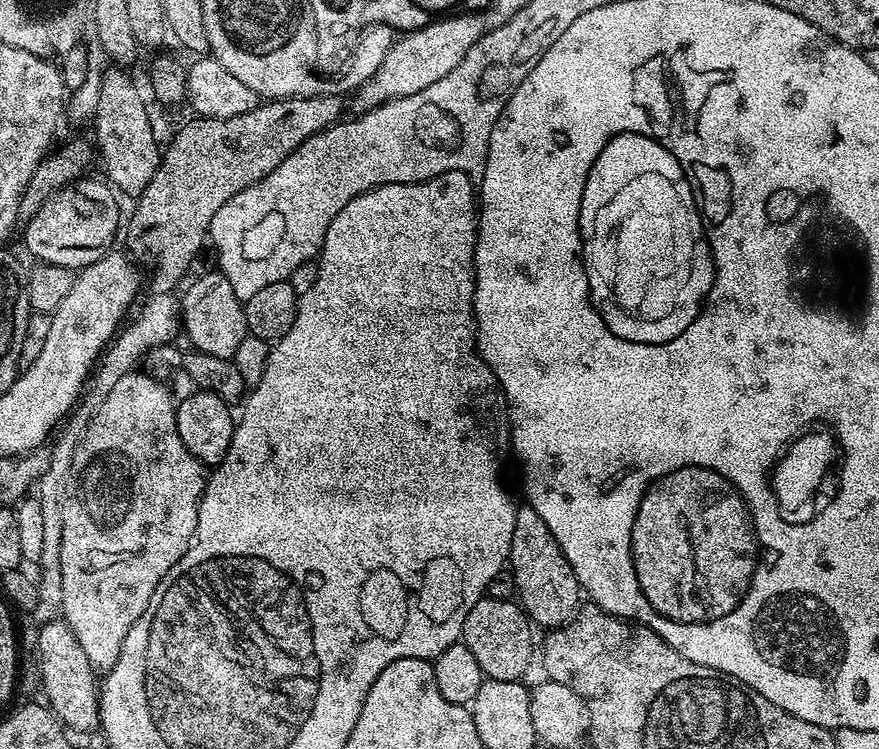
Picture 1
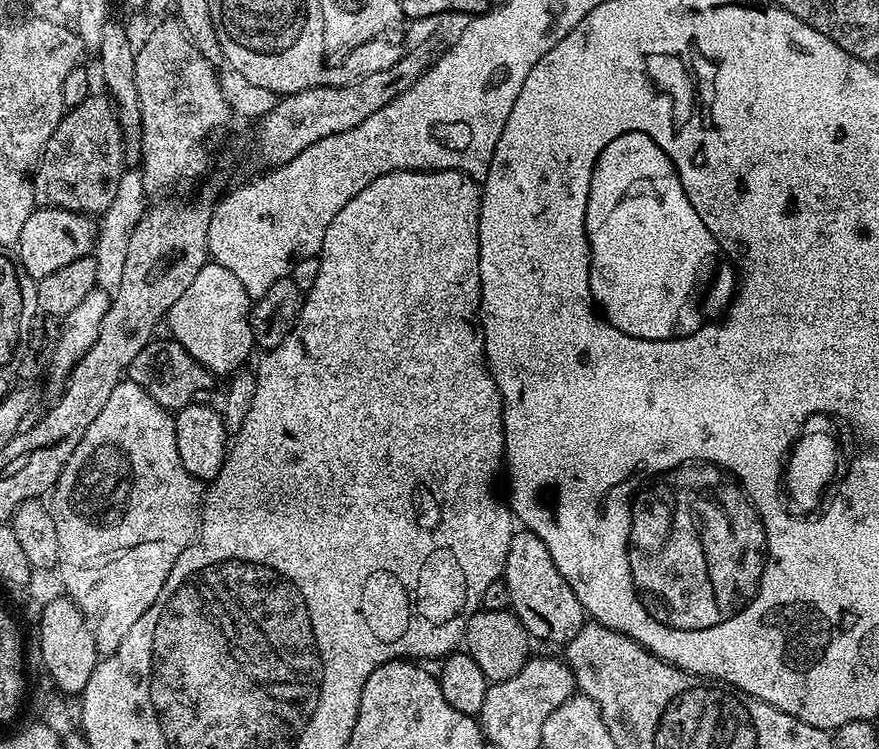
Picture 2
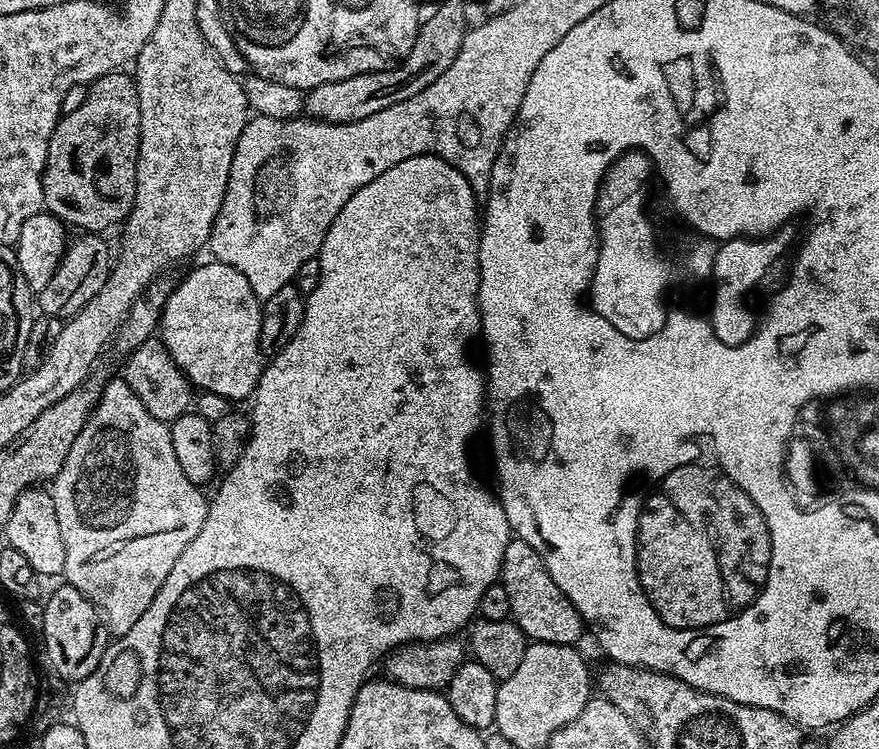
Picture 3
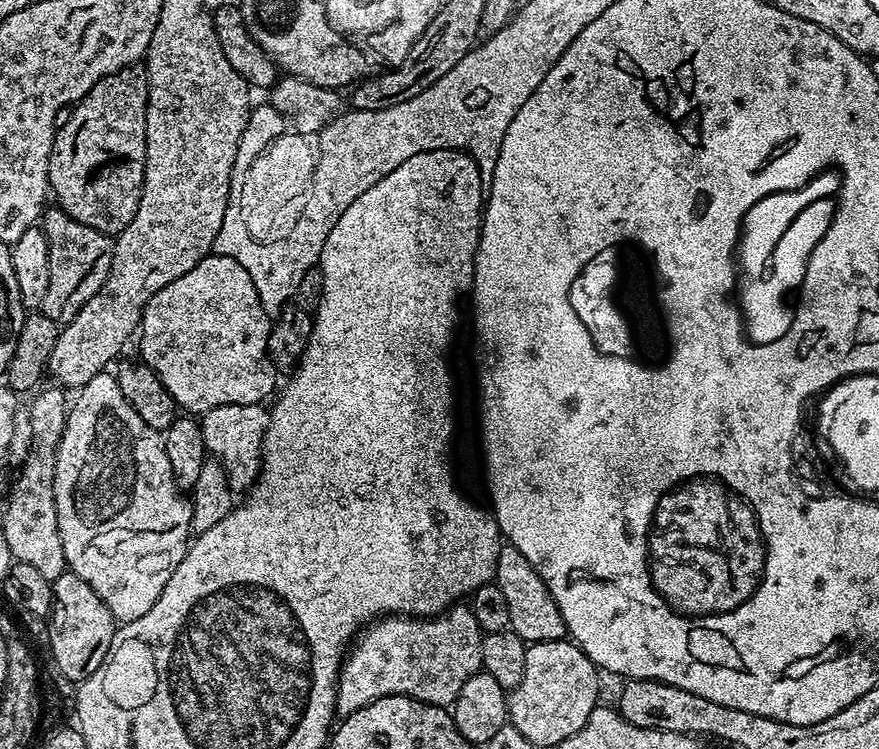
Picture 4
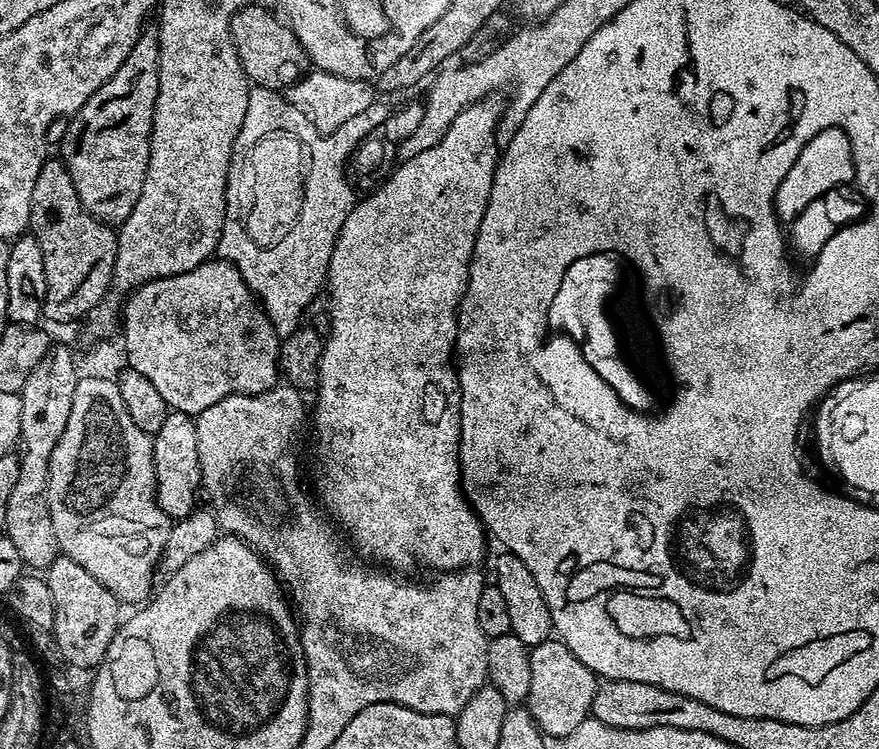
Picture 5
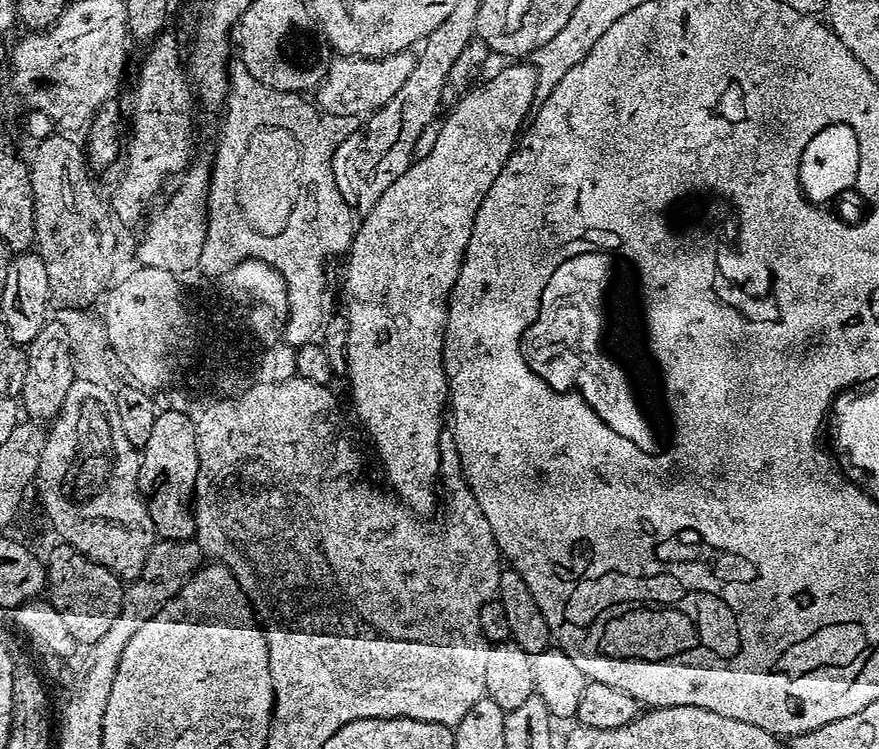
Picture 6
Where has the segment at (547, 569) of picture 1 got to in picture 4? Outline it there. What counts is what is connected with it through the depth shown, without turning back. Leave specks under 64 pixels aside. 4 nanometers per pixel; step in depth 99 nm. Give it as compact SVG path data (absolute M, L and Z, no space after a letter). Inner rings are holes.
M505 543L498 554L494 583L502 590L506 598L506 607L510 609L510 628L523 638L525 642L537 644L538 642L550 642L551 640L563 640L566 636L564 619L542 578L518 554L513 544Z

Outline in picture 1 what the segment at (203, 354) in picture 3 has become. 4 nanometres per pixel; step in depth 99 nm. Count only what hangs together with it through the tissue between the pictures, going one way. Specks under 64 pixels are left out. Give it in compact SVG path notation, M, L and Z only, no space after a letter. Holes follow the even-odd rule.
M219 270L202 275L182 296L182 326L197 351L228 359L235 355L235 345L248 335L243 303L238 296L231 277Z

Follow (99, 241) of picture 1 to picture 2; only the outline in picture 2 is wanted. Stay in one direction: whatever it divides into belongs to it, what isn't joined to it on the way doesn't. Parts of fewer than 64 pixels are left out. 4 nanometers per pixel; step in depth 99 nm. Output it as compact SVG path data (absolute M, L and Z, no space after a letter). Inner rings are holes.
M37 207L30 218L26 218L26 226L22 226L22 234L14 248L26 274L38 281L46 278L46 274L54 274L54 270L62 270L70 266L70 262L89 255L96 245L97 233L97 221L91 215L69 209Z

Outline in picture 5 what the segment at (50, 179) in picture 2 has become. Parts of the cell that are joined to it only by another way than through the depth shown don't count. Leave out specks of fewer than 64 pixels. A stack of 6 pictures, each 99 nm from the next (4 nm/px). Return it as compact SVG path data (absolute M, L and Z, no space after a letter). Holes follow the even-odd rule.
M156 26L145 27L134 42L130 54L118 66L116 73L85 102L75 116L68 121L63 143L59 145L59 155L68 168L74 182L74 190L83 208L96 220L109 226L118 226L130 216L142 192L142 182L146 178L146 166L150 158L150 138L154 106L158 98L158 62L160 61L160 29Z

